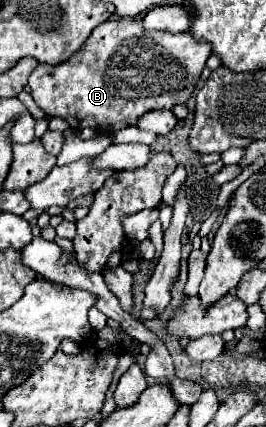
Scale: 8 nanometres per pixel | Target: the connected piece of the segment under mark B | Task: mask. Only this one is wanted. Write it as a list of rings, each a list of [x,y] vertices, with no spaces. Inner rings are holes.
[[[119,17],[107,19],[105,23],[107,25],[95,27],[89,41],[69,61],[59,65],[39,65],[31,73],[31,97],[47,115],[65,119],[75,131],[89,127],[97,133],[113,133],[135,125],[135,121],[147,111],[171,109],[193,95],[205,61],[211,55],[211,45],[207,45],[207,41],[195,41],[189,33],[169,35],[163,31],[143,31],[137,19]]]

